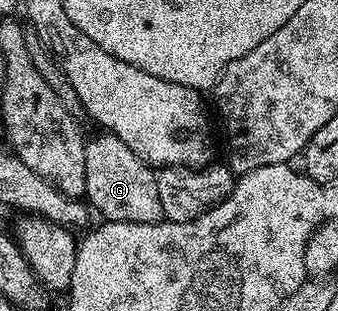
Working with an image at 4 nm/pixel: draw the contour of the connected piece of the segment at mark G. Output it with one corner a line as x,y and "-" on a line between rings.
99,133
96,139
88,138
85,149
85,199
104,216
104,220
113,223
157,223
163,219
161,197
157,195
156,172
151,164
141,161
125,141
110,133

